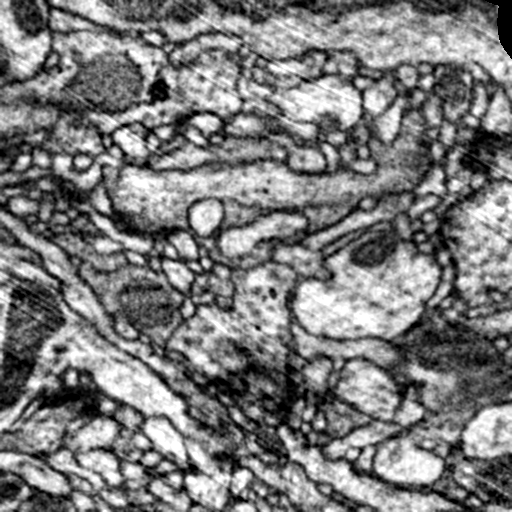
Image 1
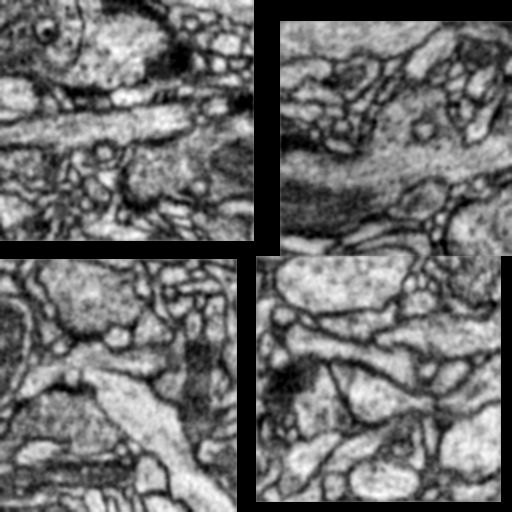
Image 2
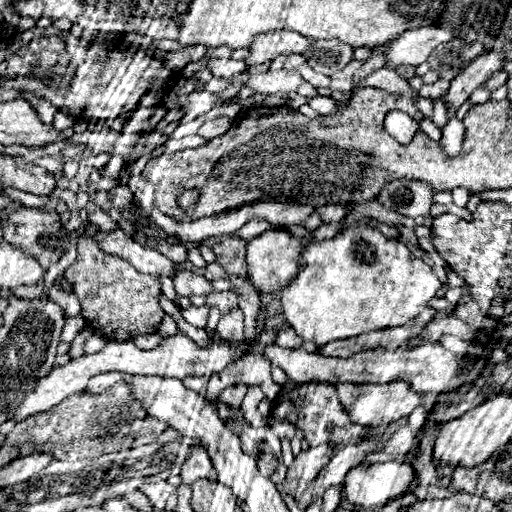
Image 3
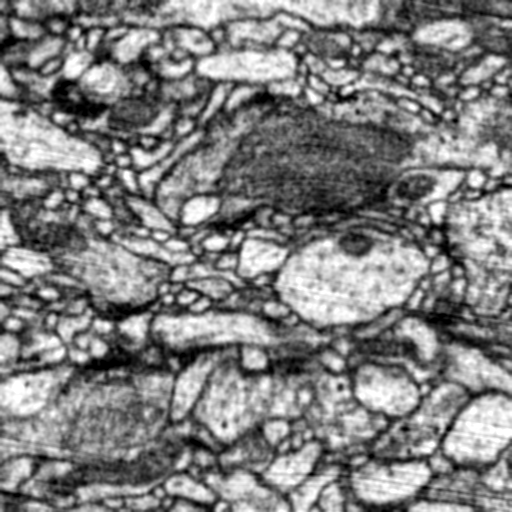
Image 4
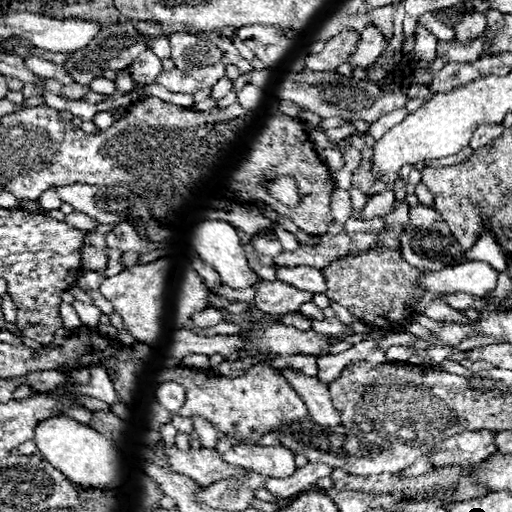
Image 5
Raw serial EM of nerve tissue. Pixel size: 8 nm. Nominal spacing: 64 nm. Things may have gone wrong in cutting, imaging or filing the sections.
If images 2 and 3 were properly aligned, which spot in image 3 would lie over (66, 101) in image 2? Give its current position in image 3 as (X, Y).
(64, 127)

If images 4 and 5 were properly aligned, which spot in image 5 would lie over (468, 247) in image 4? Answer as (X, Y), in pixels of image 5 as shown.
(58, 271)

